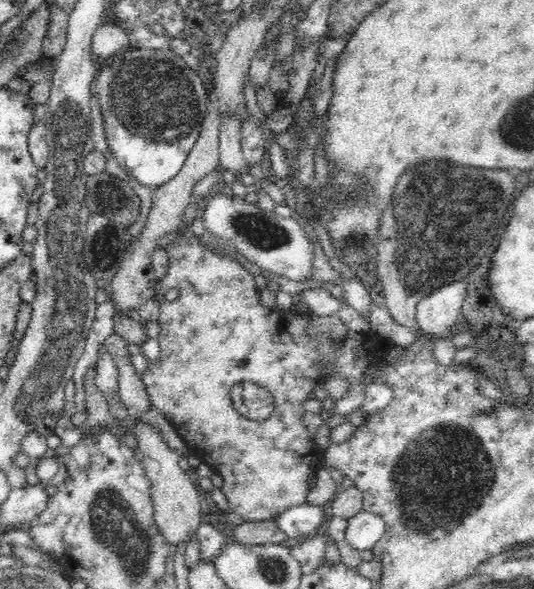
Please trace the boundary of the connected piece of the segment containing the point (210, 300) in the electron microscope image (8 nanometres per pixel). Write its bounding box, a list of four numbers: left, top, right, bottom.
[140,227,342,522]

